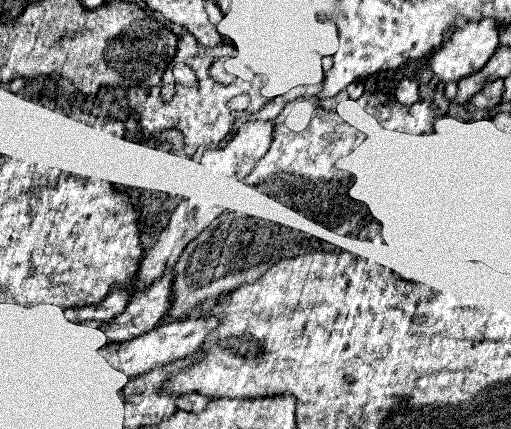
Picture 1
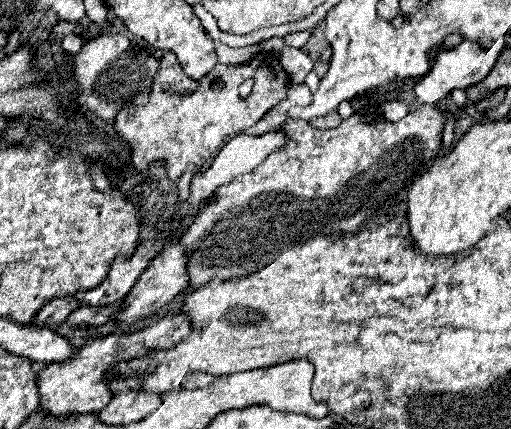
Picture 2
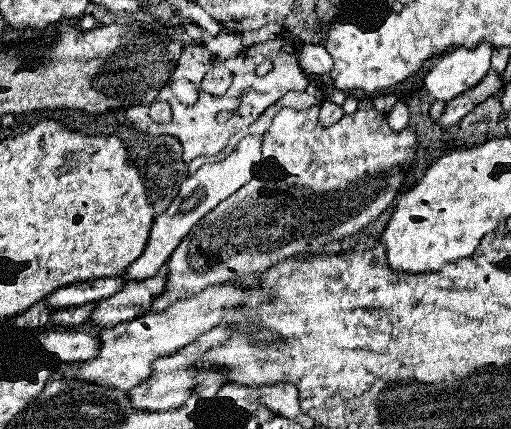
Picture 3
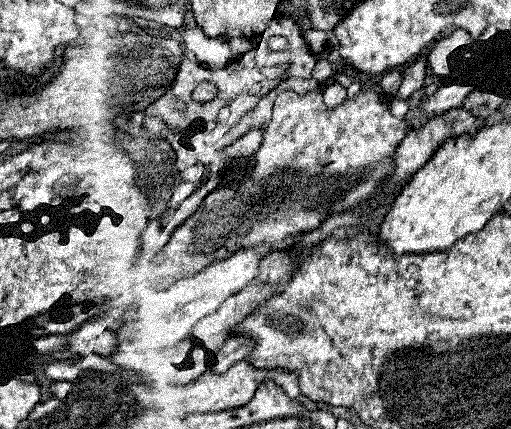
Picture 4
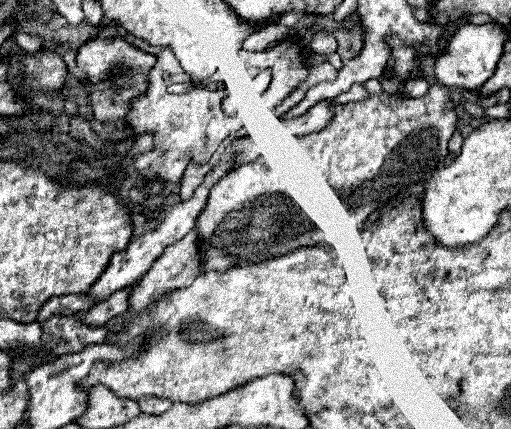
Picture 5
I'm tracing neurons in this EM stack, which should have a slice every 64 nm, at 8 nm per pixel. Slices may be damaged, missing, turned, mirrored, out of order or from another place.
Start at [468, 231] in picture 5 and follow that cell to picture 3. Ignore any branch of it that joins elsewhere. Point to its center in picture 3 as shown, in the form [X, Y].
[469, 192]

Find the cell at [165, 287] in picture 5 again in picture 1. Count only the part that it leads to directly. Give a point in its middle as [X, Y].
[146, 310]

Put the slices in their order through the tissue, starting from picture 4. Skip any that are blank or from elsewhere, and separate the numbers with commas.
4, 3, 1, 2, 5

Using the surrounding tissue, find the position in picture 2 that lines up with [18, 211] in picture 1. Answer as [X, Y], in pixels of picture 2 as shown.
[17, 194]

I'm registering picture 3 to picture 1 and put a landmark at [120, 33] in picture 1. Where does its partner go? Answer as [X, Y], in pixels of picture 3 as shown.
[112, 56]

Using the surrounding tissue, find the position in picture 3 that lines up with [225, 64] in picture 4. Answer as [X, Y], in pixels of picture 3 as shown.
[233, 56]

